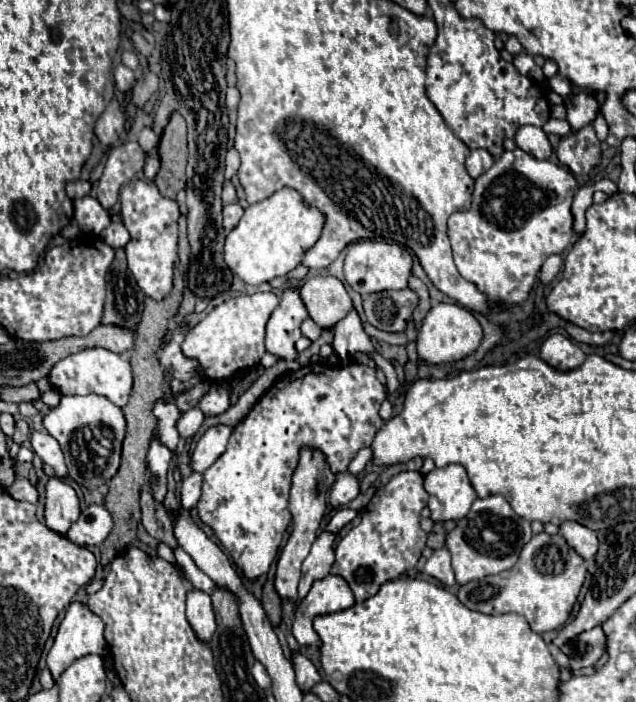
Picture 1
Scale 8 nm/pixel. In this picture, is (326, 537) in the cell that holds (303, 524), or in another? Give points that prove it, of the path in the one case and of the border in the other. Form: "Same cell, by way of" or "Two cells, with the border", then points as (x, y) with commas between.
Two cells, with the border (291, 604), (297, 600), (302, 562), (310, 553), (314, 540), (316, 540), (322, 530)

